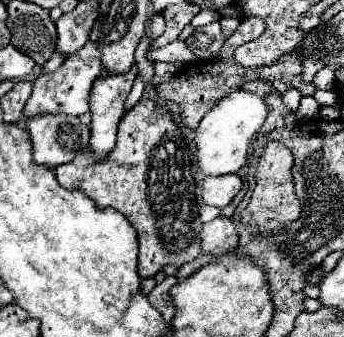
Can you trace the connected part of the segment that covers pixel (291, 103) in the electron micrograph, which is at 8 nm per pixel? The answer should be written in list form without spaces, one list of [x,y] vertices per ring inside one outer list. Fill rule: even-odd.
[[[288,88],[286,92],[282,92],[280,94],[282,96],[282,102],[284,102],[284,106],[288,108],[288,110],[292,110],[292,112],[296,112],[298,110],[298,104],[300,104],[300,98],[302,98],[302,94],[296,90],[296,88]]]

